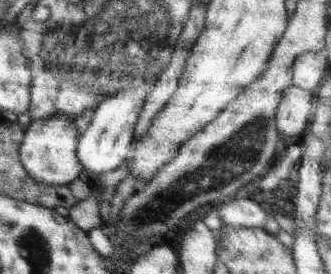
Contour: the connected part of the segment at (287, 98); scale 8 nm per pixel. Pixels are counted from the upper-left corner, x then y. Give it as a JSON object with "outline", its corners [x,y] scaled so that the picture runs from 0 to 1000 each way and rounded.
{"outline":[[[879,310],[855,332],[834,401],[834,464],[867,507],[934,467],[952,387],[946,336]]]}

